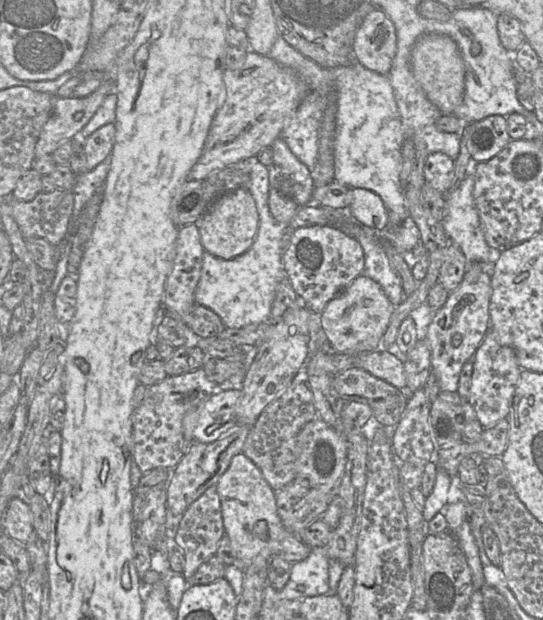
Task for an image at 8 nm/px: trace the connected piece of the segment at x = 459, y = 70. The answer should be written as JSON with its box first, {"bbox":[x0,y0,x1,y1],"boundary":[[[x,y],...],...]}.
{"bbox":[411,35,466,115],"boundary":[[[425,35],[414,45],[411,67],[427,98],[444,115],[453,115],[464,98],[466,67],[456,42],[443,35]]]}

